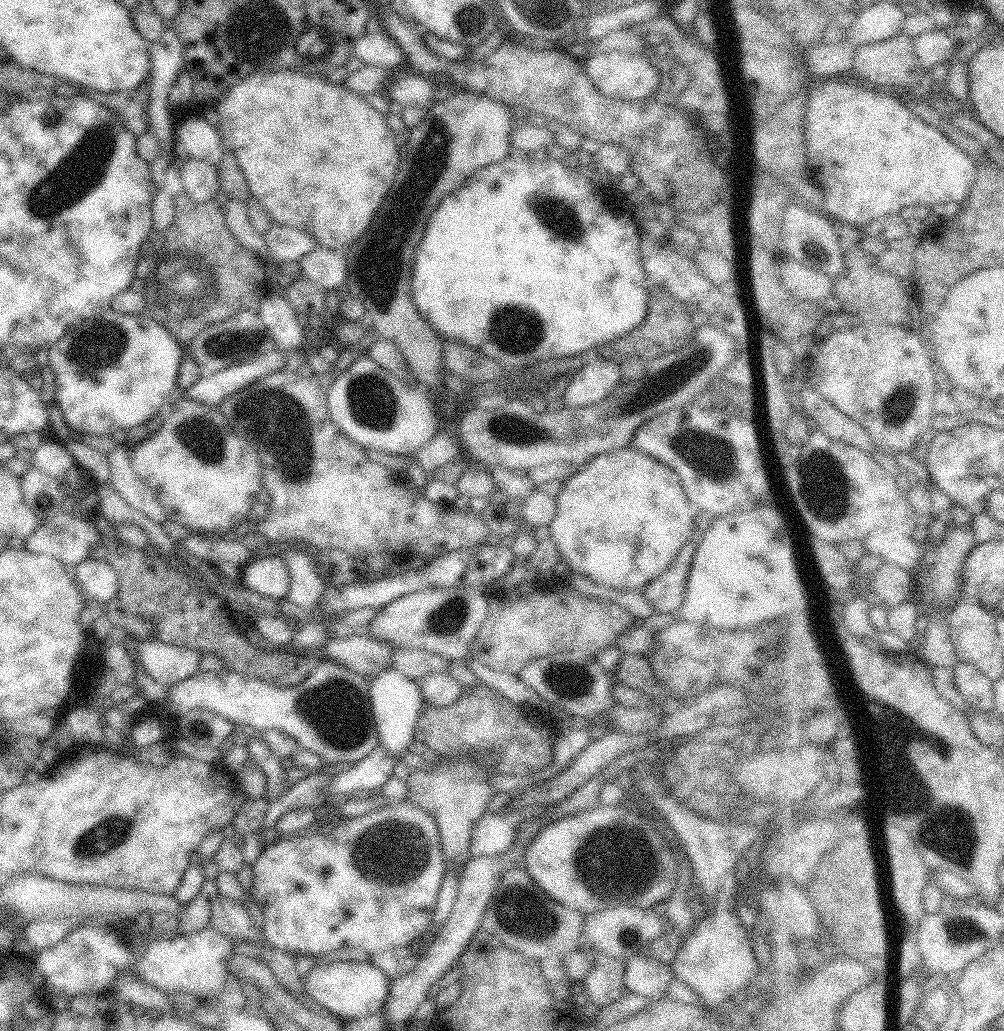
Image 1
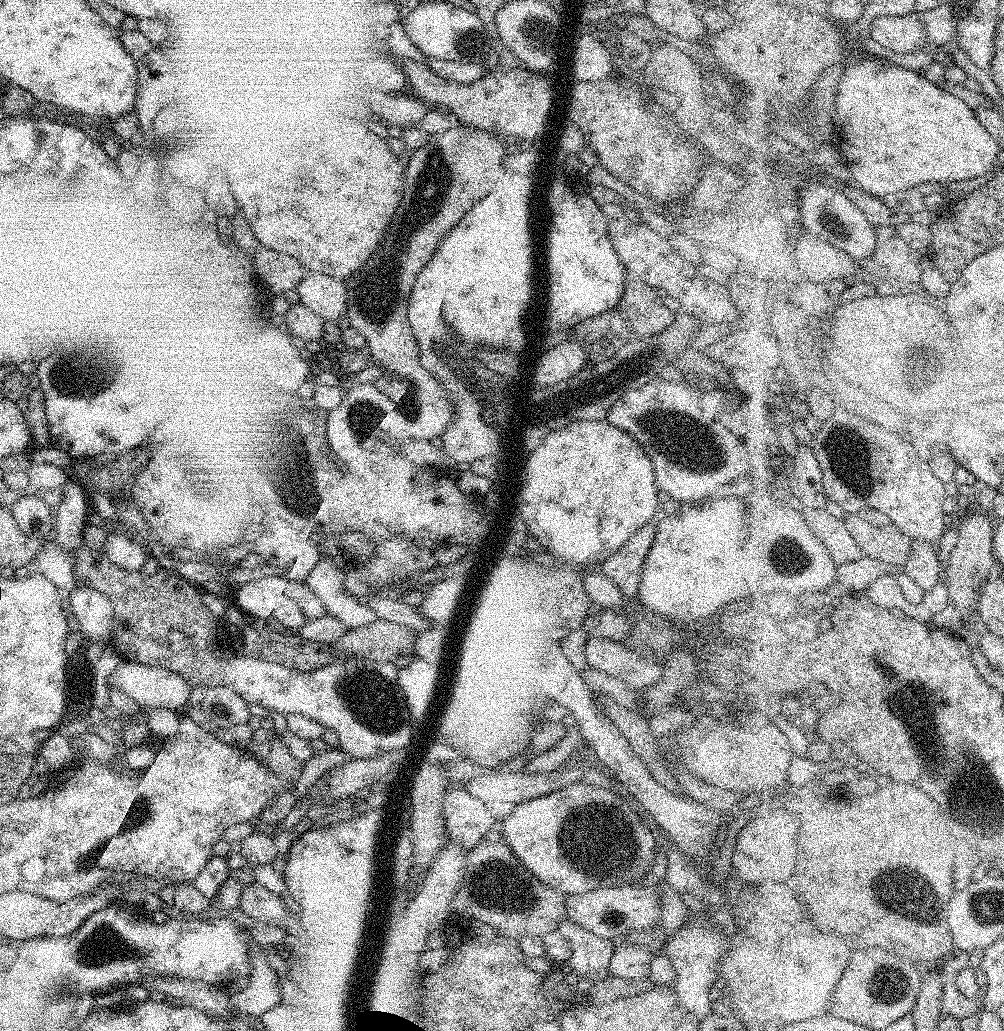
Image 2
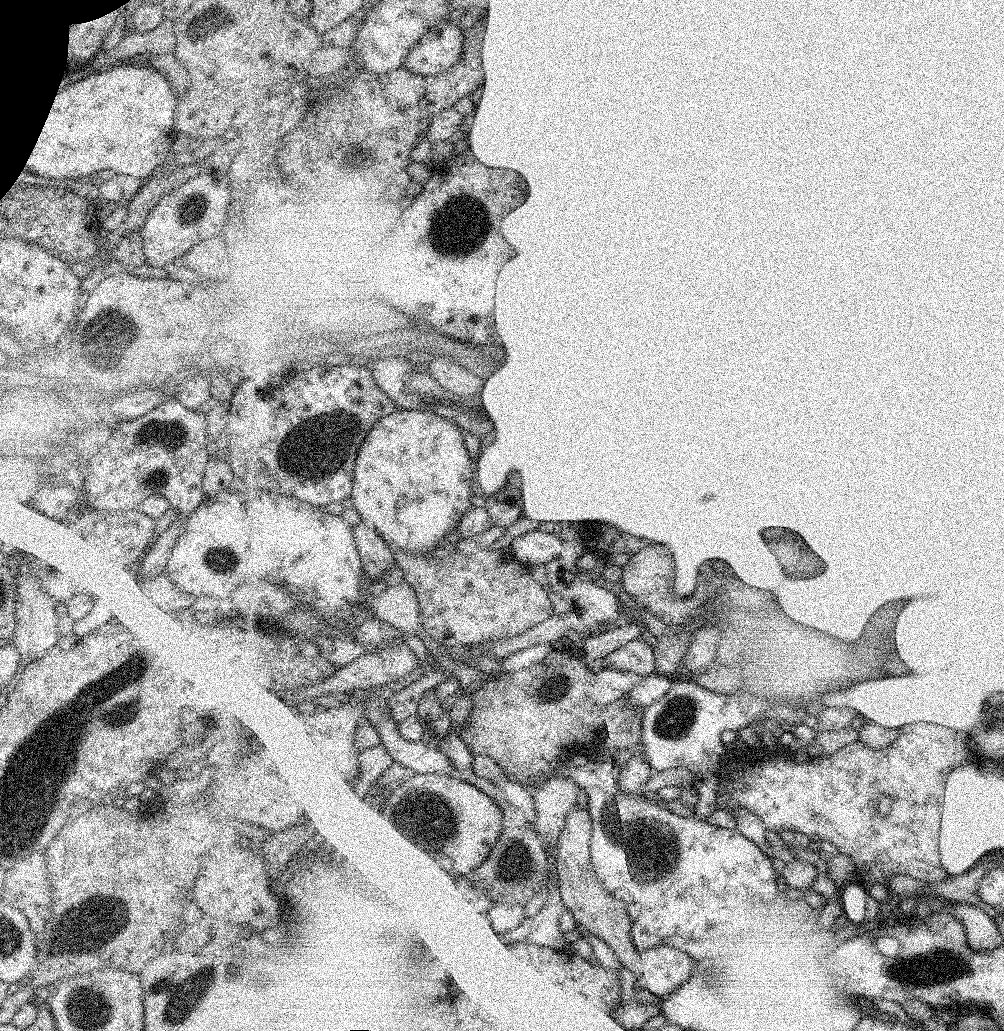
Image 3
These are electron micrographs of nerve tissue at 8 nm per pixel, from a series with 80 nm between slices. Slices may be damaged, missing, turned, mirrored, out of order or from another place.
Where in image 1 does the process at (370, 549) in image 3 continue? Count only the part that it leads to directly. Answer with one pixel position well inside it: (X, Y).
(665, 593)

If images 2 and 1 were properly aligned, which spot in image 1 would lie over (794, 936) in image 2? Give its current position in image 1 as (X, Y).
(809, 952)

